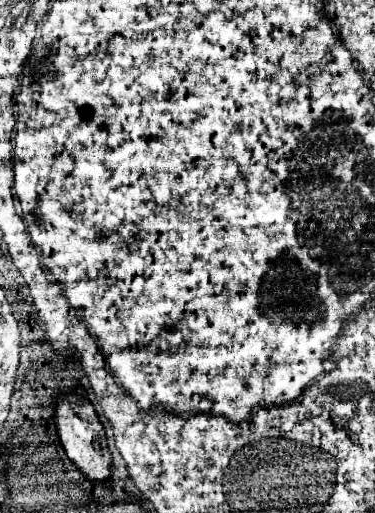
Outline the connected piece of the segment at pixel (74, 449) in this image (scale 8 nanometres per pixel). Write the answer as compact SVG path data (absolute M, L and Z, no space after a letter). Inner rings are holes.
M81 394L67 396L67 398L59 400L59 404L55 406L55 422L57 422L57 432L61 438L61 444L69 456L69 460L75 464L75 468L81 470L87 480L101 482L101 484L109 482L111 480L111 452L107 450L105 430L93 410L93 404L85 398L81 398ZM95 442L99 442L99 450L97 450Z

